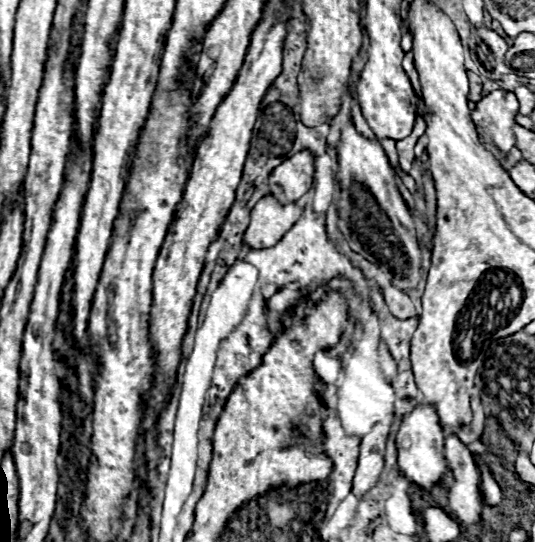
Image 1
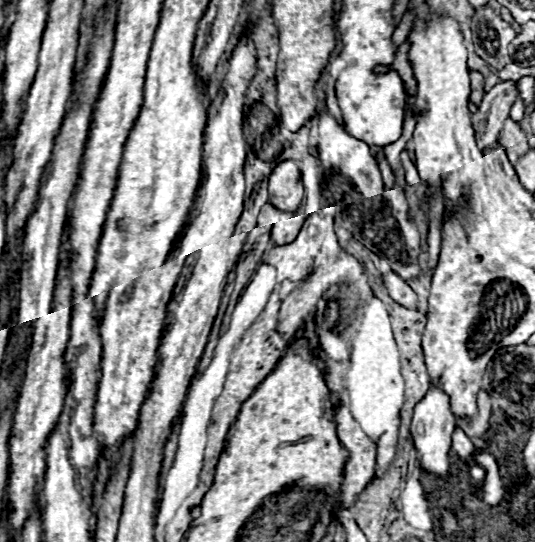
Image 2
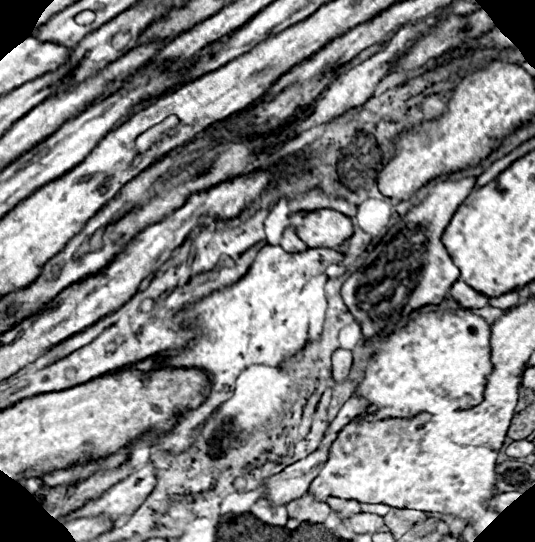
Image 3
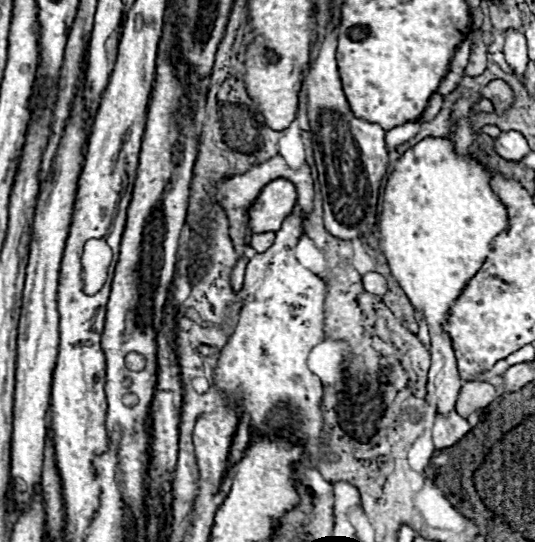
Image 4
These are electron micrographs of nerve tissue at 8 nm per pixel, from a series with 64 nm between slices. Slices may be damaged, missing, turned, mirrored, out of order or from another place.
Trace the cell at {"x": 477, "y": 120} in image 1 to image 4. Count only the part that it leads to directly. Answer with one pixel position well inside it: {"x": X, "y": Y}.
{"x": 516, "y": 52}

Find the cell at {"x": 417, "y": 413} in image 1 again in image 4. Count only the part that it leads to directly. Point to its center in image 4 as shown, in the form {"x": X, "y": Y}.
{"x": 438, "y": 213}

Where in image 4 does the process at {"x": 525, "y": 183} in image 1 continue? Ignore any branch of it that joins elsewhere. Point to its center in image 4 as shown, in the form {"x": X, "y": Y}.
{"x": 512, "y": 145}

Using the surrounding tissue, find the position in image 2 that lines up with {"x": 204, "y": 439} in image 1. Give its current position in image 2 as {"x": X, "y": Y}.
{"x": 211, "y": 439}

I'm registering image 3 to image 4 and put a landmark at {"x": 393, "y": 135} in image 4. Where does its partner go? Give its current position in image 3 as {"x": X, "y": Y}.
{"x": 462, "y": 287}

